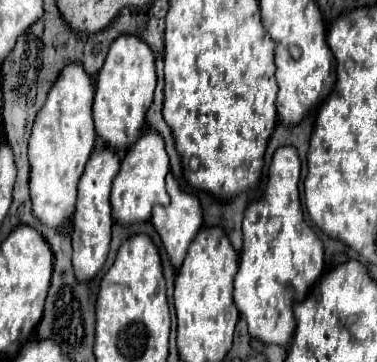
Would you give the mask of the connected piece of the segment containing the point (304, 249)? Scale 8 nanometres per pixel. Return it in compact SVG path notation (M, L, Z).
M281 146L273 154L263 198L253 202L245 210L245 218L243 218L243 252L241 252L239 272L235 276L233 300L241 316L247 320L249 334L263 344L289 346L295 332L293 302L303 300L323 272L323 244L317 238L317 234L311 230L311 226L307 226L307 222L303 220L303 210L299 200L299 174L301 174L301 160L297 156L297 150L293 146Z

